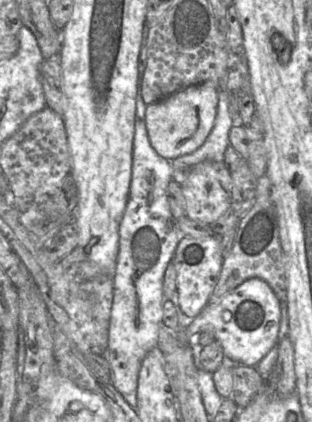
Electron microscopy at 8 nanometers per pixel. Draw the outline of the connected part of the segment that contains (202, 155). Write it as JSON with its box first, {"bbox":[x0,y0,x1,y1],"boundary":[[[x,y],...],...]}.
{"bbox":[168,89,233,166],"boundary":[[[219,89],[215,122],[207,139],[193,153],[168,160],[172,166],[194,166],[204,161],[224,163],[224,153],[230,144],[229,131],[233,126],[229,113],[230,97],[231,93],[228,90]]]}

